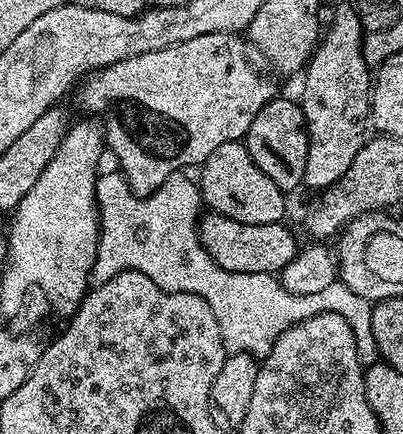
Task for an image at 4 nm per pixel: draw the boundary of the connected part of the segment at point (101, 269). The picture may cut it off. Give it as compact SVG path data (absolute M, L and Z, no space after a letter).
M102 172L97 178L97 211L99 214L99 236L97 238L97 258L93 264L93 272L91 274L91 281L93 285L102 285L111 280L115 275L119 275L123 271L130 269L131 271L139 271L143 275L147 275L147 279L151 279L151 283L155 283L163 291L168 293L194 293L203 298L207 303L207 307L211 307L211 311L215 311L215 323L219 323L219 331L225 340L226 350L234 353L249 353L252 357L263 359L271 351L271 347L275 347L275 339L279 339L279 335L283 335L283 331L287 331L295 323L299 323L303 319L311 319L317 312L317 305L366 305L369 301L363 299L363 295L355 295L355 291L351 291L351 287L347 287L337 280L331 283L331 287L326 287L324 291L319 291L316 295L291 295L291 291L287 291L287 287L281 285L280 280L271 273L232 273L223 267L219 267L219 263L215 263L215 259L211 259L211 255L207 255L207 251L201 242L201 235L199 232L199 214L203 209L203 202L201 199L201 191L196 180L193 181L184 172L174 173L172 177L168 177L159 188L149 197L139 197L134 193L120 172L114 173Z

